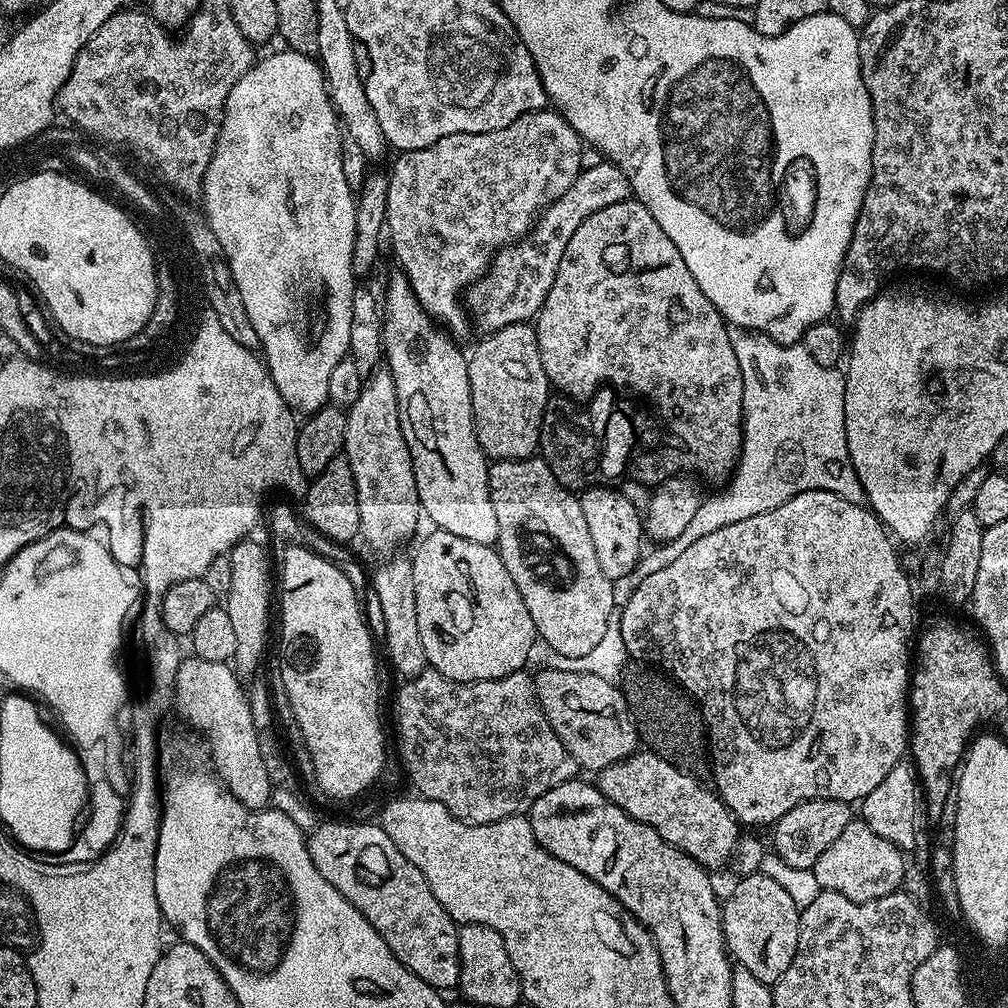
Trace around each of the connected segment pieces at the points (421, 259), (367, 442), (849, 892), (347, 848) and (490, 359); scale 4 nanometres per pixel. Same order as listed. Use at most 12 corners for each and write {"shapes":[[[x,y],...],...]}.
{"shapes":[[[555,110],[401,152],[399,271],[453,337],[462,297],[579,178]],[[387,367],[347,413],[360,536],[392,554],[422,509]],[[853,818],[811,868],[870,902],[901,887],[905,853]],[[317,823],[314,866],[432,988],[459,927],[372,824]],[[531,323],[468,356],[472,417],[493,461],[537,455],[550,395]]]}

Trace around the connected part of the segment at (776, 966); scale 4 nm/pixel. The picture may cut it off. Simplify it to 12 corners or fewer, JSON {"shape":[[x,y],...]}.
{"shape":[[741,875],[724,943],[771,986],[790,970],[801,909],[774,878]]}

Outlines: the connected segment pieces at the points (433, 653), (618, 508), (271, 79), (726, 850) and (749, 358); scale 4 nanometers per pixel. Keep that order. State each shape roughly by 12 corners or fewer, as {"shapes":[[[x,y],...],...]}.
{"shapes":[[[493,545],[411,553],[431,671],[506,678],[538,640]],[[623,491],[579,493],[602,574],[624,580],[646,544],[641,509]],[[311,55],[226,98],[202,201],[293,413],[349,355],[356,196]],[[637,750],[598,787],[705,870],[742,828],[711,787]],[[735,326],[744,441],[685,543],[789,496],[864,491],[845,373]]]}

